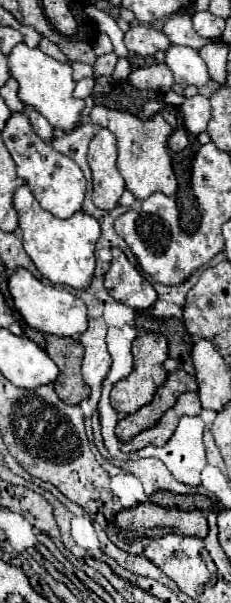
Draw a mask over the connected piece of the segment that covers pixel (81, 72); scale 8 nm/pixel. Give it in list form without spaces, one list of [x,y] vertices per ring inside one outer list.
[[[69,62],[69,64],[71,64],[71,68],[73,68],[73,78],[75,78],[75,82],[93,76],[93,66],[89,66],[89,64],[85,64],[85,62]]]

